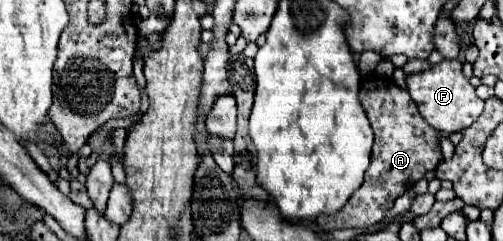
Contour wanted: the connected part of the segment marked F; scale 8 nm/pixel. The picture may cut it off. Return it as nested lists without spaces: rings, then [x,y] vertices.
[[[442,59],[438,65],[432,65],[426,71],[412,73],[406,77],[408,93],[418,105],[420,115],[440,133],[450,135],[470,127],[484,111],[484,101],[476,95],[470,81],[462,75],[462,63],[458,59]]]

